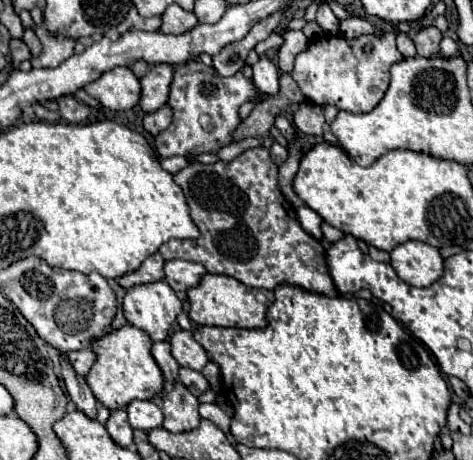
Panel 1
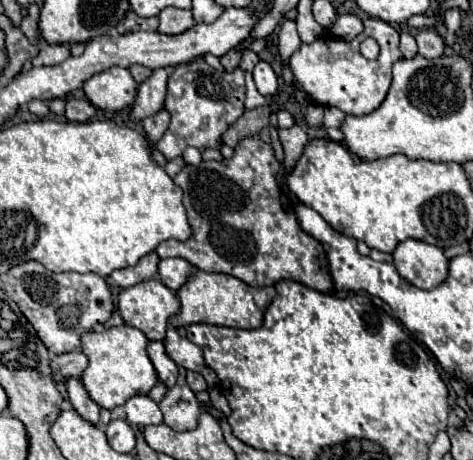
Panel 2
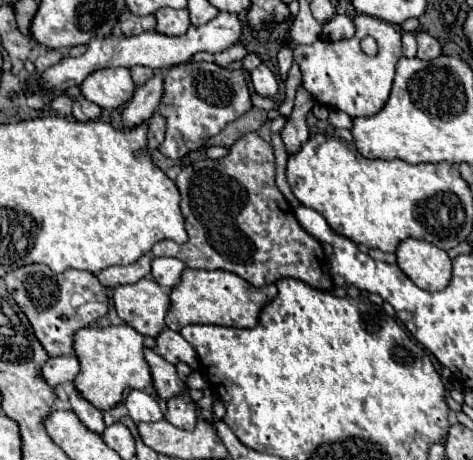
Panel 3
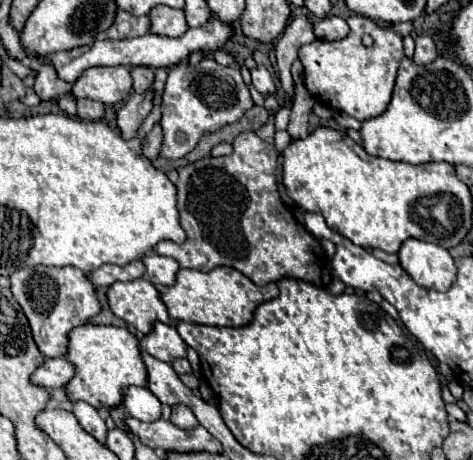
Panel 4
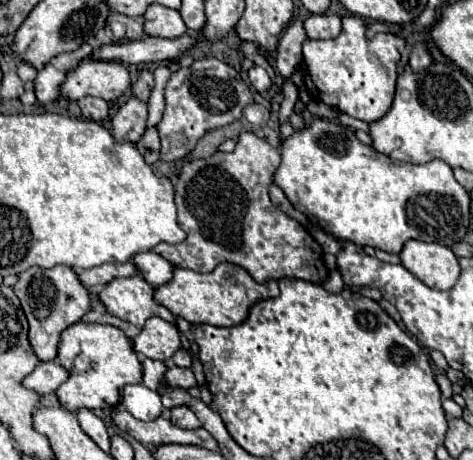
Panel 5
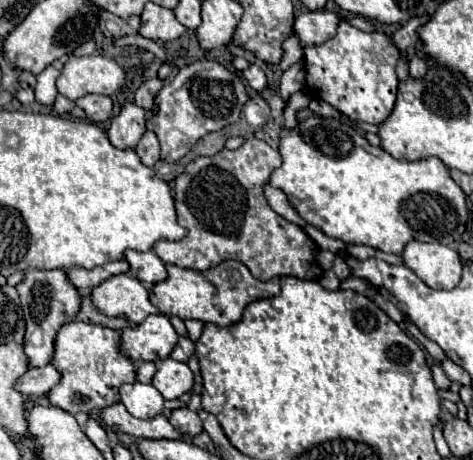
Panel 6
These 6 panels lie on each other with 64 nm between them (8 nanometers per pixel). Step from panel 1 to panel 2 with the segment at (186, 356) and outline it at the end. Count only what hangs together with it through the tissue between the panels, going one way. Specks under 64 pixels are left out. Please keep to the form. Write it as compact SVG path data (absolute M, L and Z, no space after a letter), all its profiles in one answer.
M168 328L168 334L164 338L164 346L166 346L168 356L178 366L184 366L186 370L192 370L192 372L200 372L204 368L202 350L196 344L192 344L186 336L178 334L178 330Z

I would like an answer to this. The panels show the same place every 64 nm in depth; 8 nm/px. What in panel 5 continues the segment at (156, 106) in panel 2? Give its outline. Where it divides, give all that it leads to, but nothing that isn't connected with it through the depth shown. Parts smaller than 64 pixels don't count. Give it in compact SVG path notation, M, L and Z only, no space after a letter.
M130 98L112 118L112 136L116 142L136 144L146 130L146 104L138 98Z

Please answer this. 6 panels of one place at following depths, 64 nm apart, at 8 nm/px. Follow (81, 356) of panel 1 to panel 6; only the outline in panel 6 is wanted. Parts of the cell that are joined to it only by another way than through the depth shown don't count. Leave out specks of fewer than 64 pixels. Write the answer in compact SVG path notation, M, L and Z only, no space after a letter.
M48 364L42 368L30 368L24 376L20 376L20 380L16 380L14 388L26 398L36 398L40 394L46 394L58 380L60 374L54 370L52 364Z

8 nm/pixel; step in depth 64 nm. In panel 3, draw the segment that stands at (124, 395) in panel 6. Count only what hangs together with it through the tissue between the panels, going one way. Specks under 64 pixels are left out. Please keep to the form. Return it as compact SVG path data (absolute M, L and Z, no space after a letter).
M130 390L124 404L134 422L158 422L164 418L158 400L146 390Z

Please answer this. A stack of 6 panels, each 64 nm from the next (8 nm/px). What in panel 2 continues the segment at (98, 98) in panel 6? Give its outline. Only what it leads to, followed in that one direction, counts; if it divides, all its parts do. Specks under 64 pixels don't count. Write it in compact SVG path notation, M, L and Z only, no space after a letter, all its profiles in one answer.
M68 98L66 100L66 118L74 122L88 122L96 114L96 108L88 100Z

